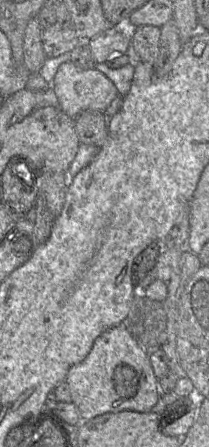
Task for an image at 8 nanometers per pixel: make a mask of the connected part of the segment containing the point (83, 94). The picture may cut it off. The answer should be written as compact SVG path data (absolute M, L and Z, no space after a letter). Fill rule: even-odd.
M71 61L58 67L51 87L62 110L71 118L85 110L104 112L118 95L114 83L102 72L78 68Z

